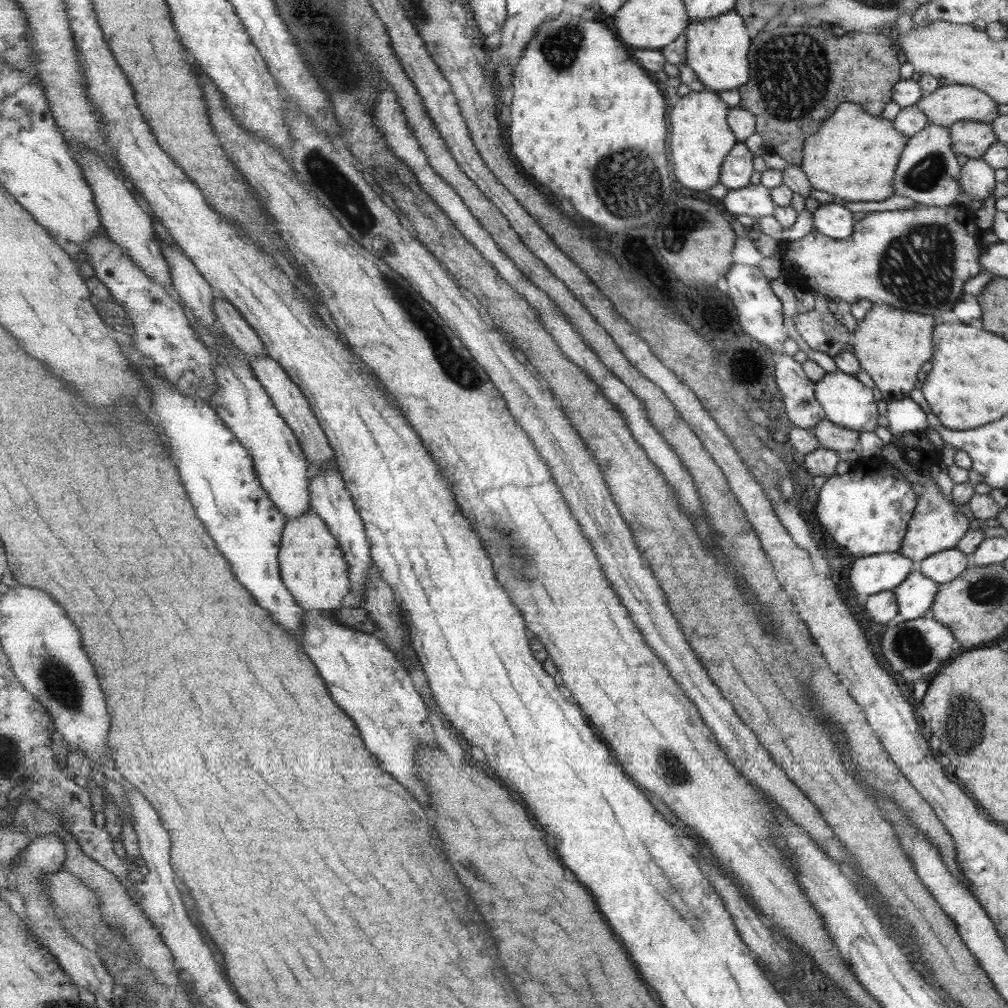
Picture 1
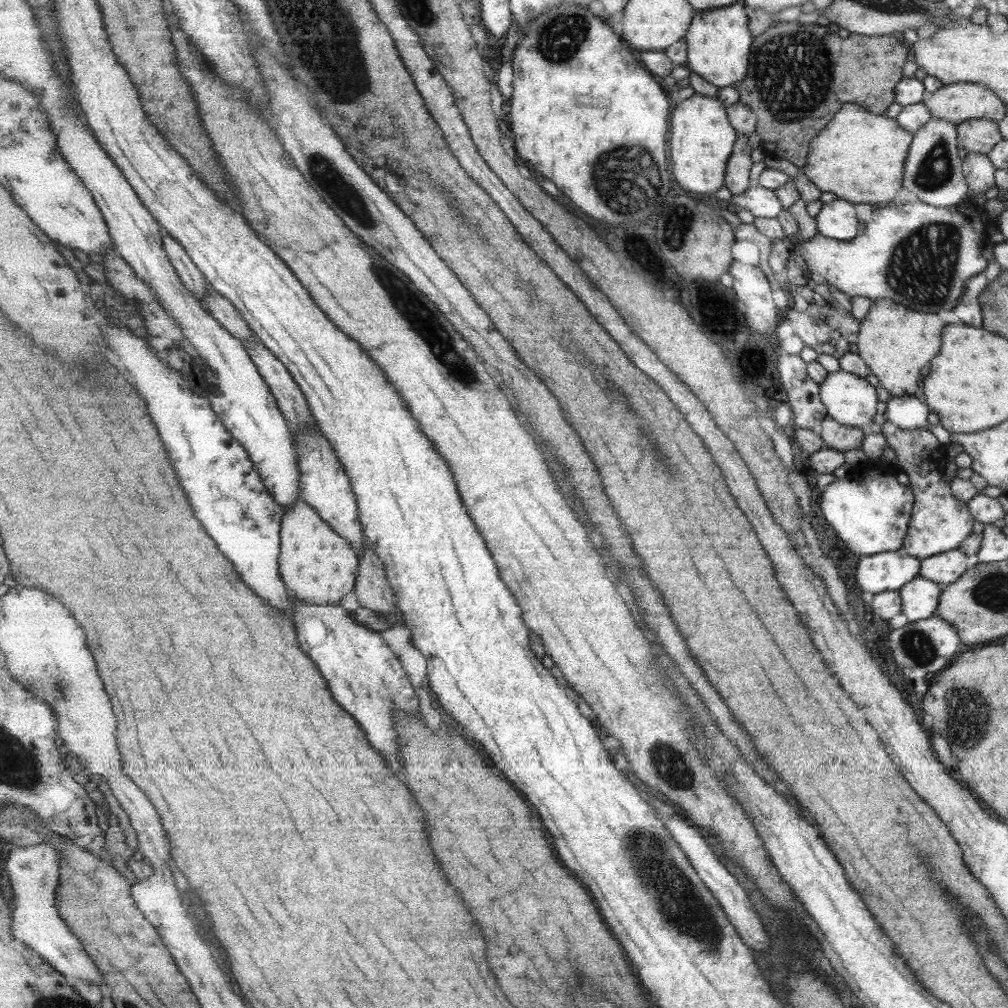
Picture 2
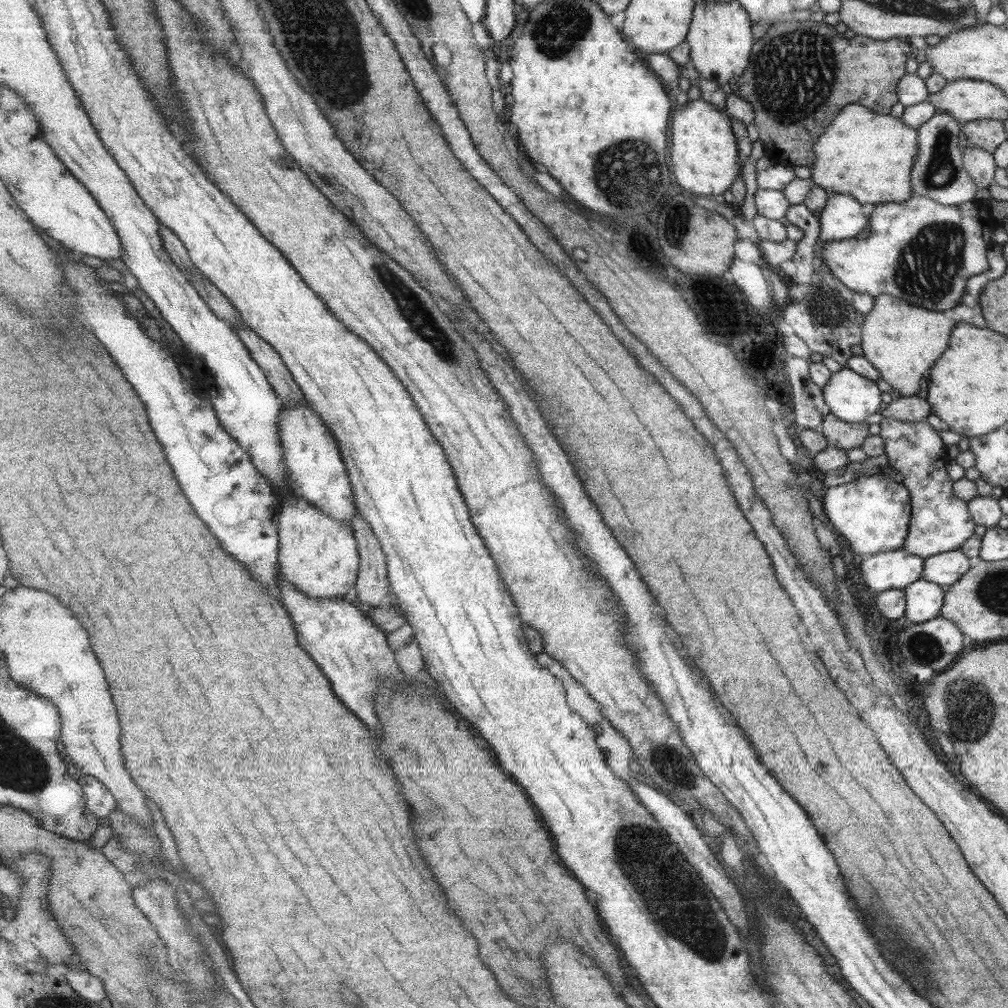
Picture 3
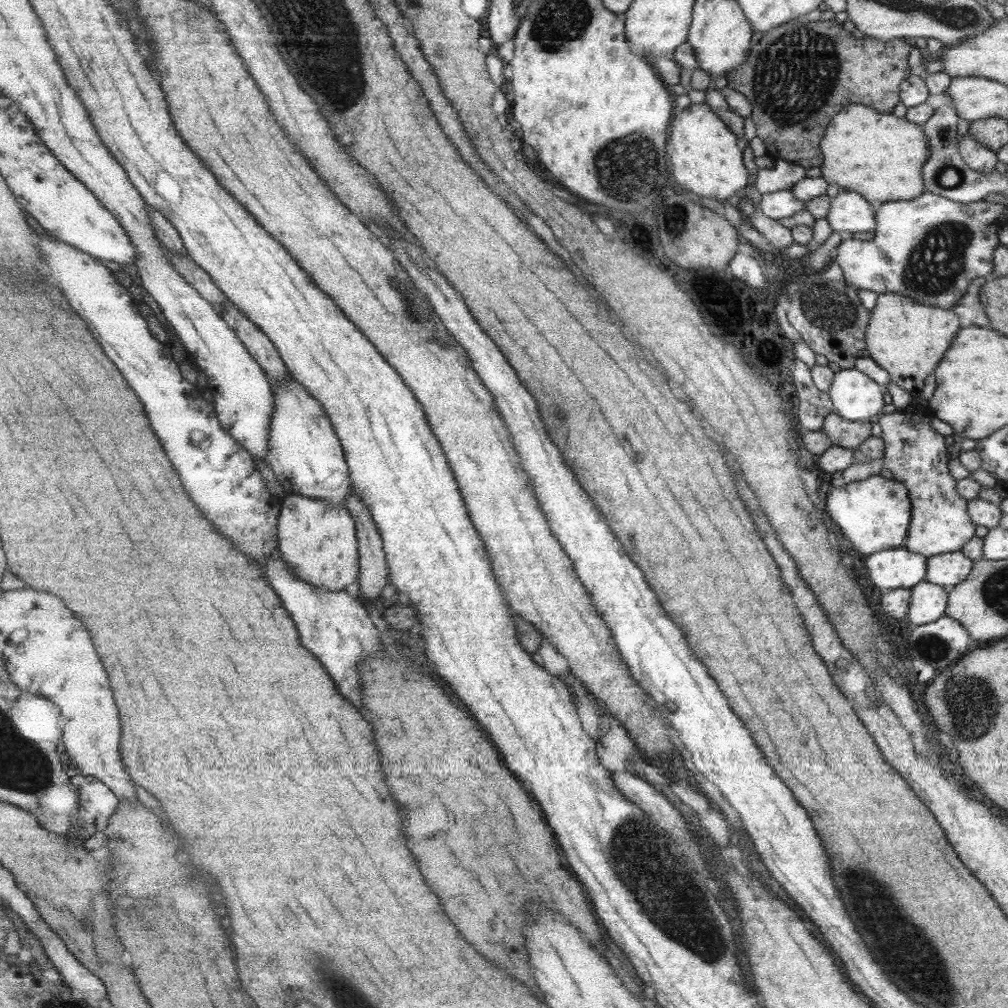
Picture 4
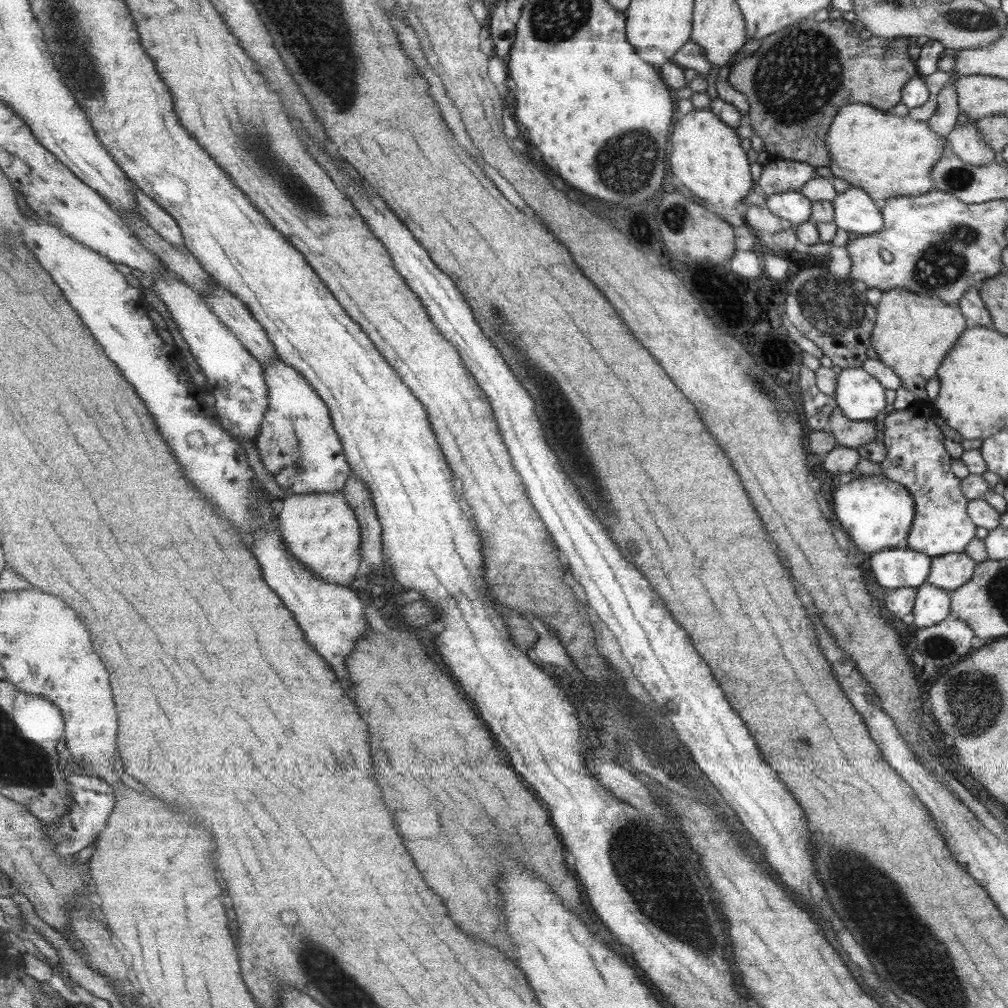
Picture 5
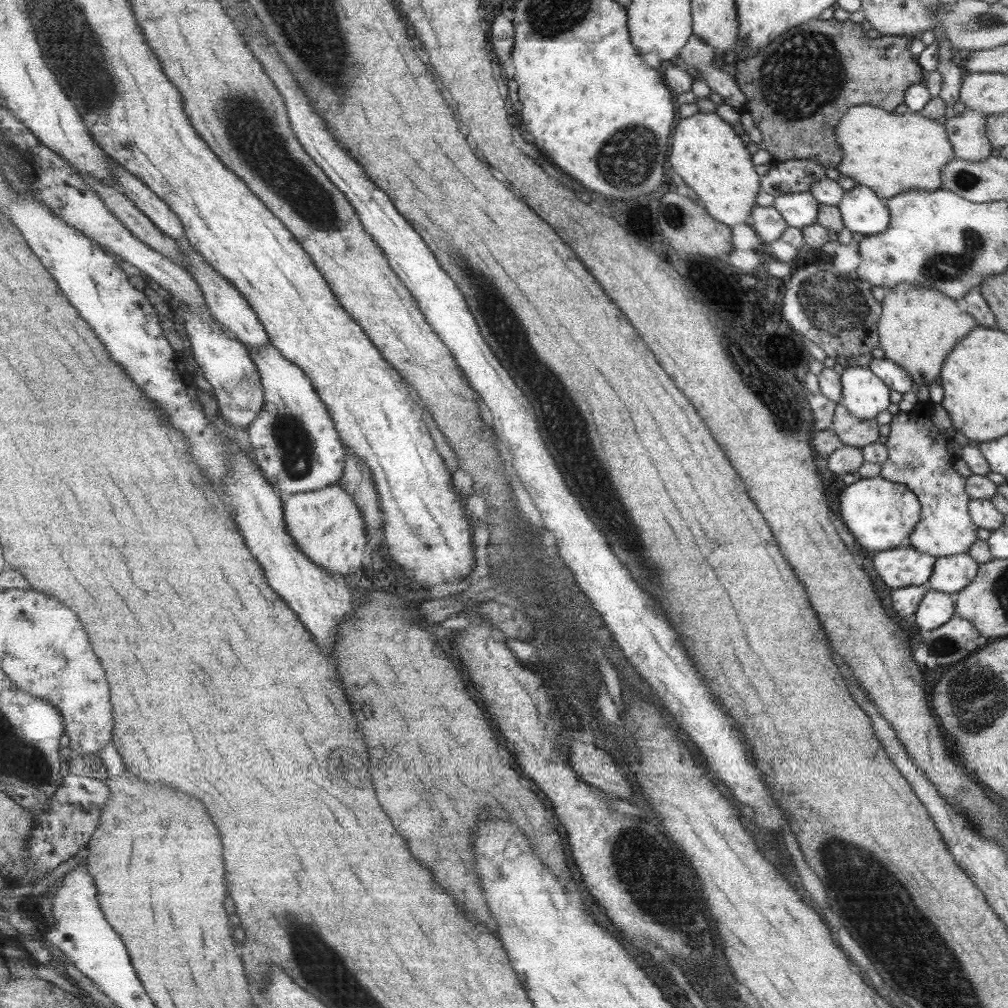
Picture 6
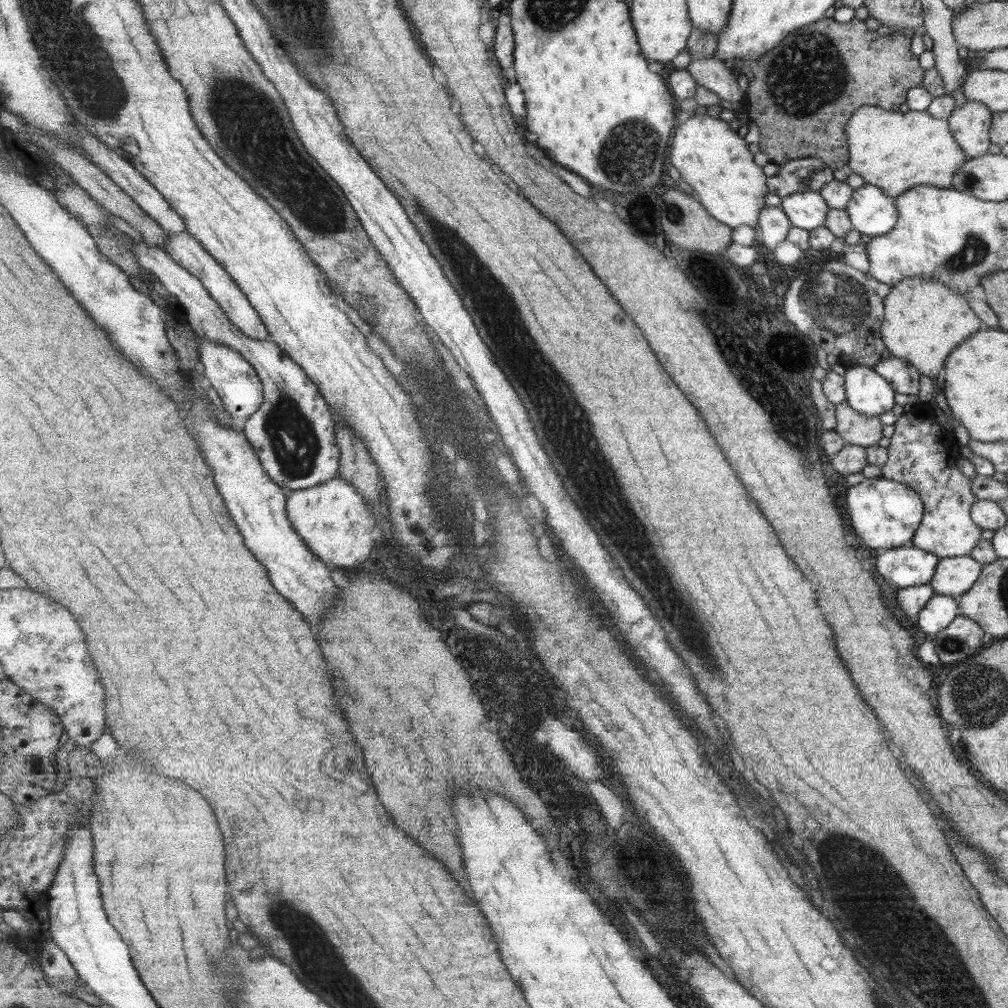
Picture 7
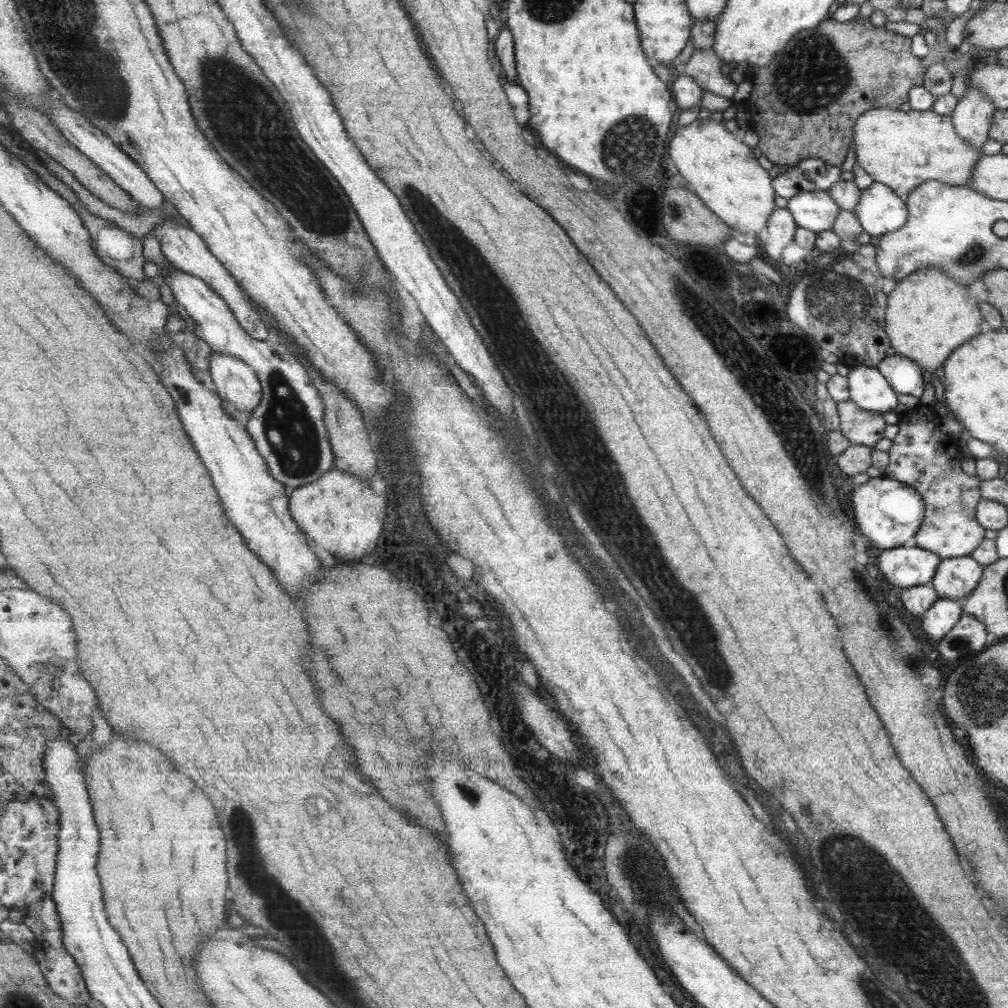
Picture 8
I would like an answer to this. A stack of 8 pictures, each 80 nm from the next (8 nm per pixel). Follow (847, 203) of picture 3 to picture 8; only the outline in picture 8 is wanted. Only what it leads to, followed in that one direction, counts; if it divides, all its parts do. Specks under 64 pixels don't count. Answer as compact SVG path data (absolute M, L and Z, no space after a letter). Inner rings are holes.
M873 181L866 189L859 191L853 213L857 222L871 238L881 237L897 231L907 220L907 207L905 201L888 185Z

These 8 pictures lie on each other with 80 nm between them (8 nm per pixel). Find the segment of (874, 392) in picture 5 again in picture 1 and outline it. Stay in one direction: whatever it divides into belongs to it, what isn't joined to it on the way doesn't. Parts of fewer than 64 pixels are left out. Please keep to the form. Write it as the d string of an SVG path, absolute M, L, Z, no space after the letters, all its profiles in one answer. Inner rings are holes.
M841 371L825 373L817 382L814 382L814 397L817 404L822 406L825 419L837 426L860 433L873 432L877 428L877 412L871 390L863 386L853 375Z

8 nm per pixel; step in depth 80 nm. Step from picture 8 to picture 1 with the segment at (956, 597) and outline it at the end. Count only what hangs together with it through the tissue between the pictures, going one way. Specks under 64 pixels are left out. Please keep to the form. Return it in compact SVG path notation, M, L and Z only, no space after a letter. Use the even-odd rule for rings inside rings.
M950 548L924 558L919 571L940 586L957 578L959 573L970 564L970 556L959 552L956 548Z

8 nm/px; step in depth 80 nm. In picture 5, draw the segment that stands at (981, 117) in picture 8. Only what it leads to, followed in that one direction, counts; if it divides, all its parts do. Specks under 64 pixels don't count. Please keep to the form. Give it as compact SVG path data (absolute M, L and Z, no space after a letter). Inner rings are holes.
M975 119L965 120L965 124L953 127L946 140L953 152L971 166L983 167L993 163L995 154L975 129Z

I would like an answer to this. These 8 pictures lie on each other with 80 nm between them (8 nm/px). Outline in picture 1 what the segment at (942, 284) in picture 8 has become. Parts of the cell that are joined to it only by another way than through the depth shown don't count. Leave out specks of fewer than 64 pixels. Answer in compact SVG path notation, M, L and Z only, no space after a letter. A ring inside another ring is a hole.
M875 303L865 313L861 321L856 322L852 332L850 351L858 360L859 368L863 368L879 389L883 402L907 398L909 392L915 388L915 374L921 364L931 356L933 316L921 313L903 312L887 304ZM905 372L907 380L905 382Z

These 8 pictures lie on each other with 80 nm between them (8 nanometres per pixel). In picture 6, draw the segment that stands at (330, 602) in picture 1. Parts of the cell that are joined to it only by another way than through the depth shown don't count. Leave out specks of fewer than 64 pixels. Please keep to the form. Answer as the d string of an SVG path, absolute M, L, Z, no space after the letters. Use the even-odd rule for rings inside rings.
M340 484L323 490L292 494L284 502L284 517L288 532L315 564L332 573L351 576L361 570L365 546L369 544L368 528L363 512L351 493Z

